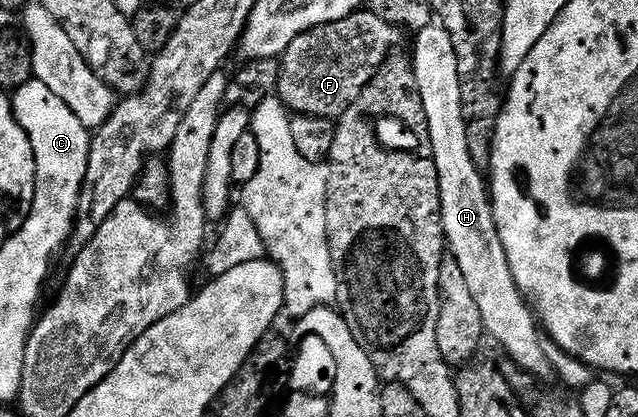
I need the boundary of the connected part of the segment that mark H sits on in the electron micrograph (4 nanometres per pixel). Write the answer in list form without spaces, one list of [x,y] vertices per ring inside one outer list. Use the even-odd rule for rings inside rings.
[[[433,23],[424,30],[417,32],[414,39],[416,39],[416,41],[414,43],[414,51],[412,50],[411,54],[411,63],[413,65],[414,72],[416,73],[417,88],[420,89],[421,100],[424,101],[425,117],[428,121],[429,140],[432,141],[433,161],[436,162],[437,183],[441,195],[441,223],[442,228],[445,231],[449,252],[457,261],[457,264],[460,265],[460,269],[463,270],[464,278],[467,279],[468,289],[471,290],[472,297],[475,298],[476,305],[480,308],[483,328],[489,335],[489,338],[496,340],[498,344],[509,353],[511,361],[515,363],[517,367],[521,367],[527,375],[533,375],[535,377],[541,377],[541,375],[546,374],[550,375],[552,368],[550,366],[549,359],[545,356],[544,349],[542,348],[543,340],[541,338],[538,339],[538,335],[540,336],[540,327],[537,322],[537,318],[530,310],[529,303],[526,302],[520,294],[518,286],[515,283],[515,278],[512,277],[511,266],[508,265],[507,253],[504,252],[503,242],[500,241],[499,231],[495,227],[493,204],[490,201],[489,188],[487,187],[485,176],[483,175],[483,172],[482,175],[479,172],[481,171],[479,164],[475,162],[471,155],[471,150],[468,149],[467,123],[463,113],[463,95],[460,93],[459,62],[456,61],[456,51],[452,46],[451,35],[448,34],[447,31],[440,25]]]

